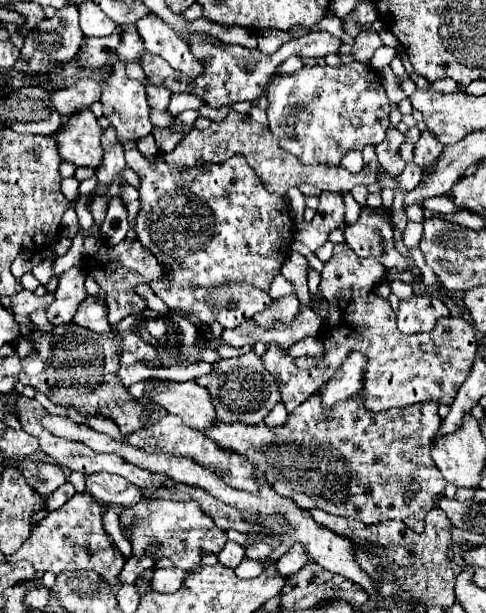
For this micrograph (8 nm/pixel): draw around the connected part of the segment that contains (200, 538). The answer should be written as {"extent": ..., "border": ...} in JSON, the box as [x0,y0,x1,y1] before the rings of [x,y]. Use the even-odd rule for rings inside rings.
{"extent":[120,500,228,570],"border":[[[142,500],[132,508],[120,512],[120,524],[132,532],[132,550],[134,554],[156,554],[156,560],[170,558],[176,568],[194,570],[202,554],[218,554],[226,544],[228,536],[224,530],[214,526],[214,520],[202,512],[194,502],[174,502],[174,500]],[[134,520],[140,520],[134,524]]]}

